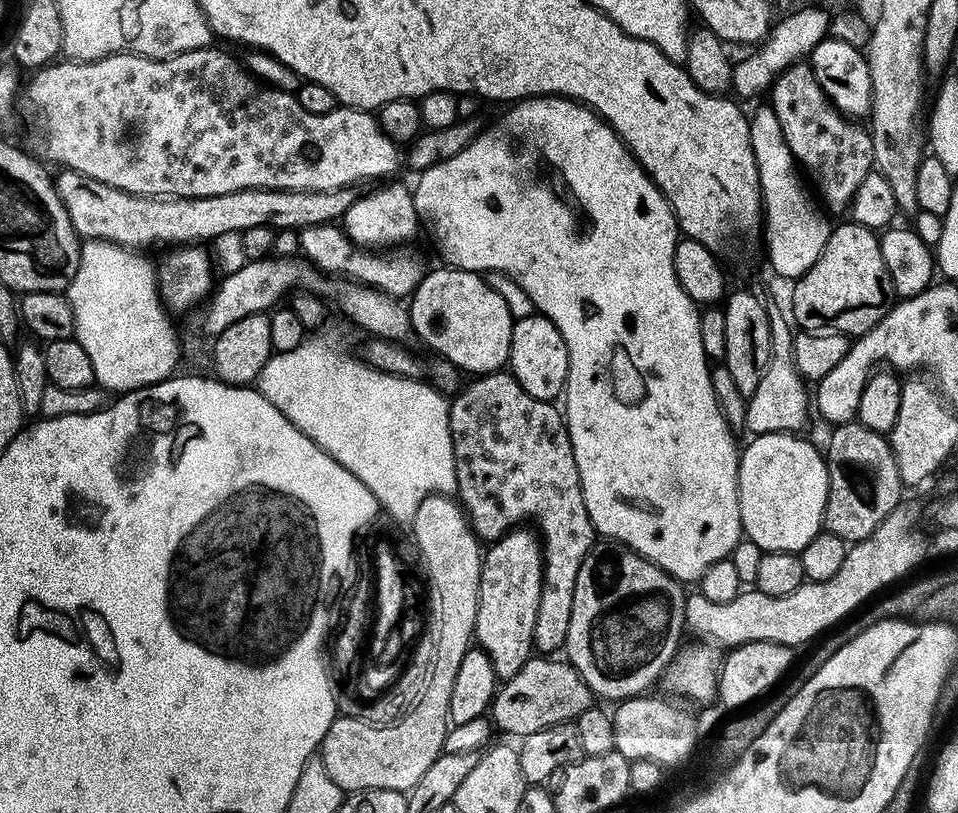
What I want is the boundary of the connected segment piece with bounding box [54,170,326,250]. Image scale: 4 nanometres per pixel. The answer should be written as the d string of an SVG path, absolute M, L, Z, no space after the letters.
M71 170L57 172L60 173L55 173L54 183L66 206L66 214L70 214L70 222L76 233L84 240L108 240L111 244L120 244L123 248L133 250L148 250L144 248L150 247L151 244L183 246L197 242L215 242L222 234L244 233L251 227L299 230L321 224L326 218L324 216L326 196L322 192L286 192L279 188L247 188L217 196L139 196L133 192L123 192L114 186L106 186L106 182L98 182L81 172Z

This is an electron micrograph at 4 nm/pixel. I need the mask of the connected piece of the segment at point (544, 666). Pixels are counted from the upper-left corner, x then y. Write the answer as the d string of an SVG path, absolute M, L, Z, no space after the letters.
M532 656L529 660L518 669L516 674L508 676L499 685L493 695L490 705L490 718L493 725L496 725L504 732L516 736L515 738L523 738L532 733L536 733L540 729L549 728L556 724L565 724L575 721L588 708L593 707L594 697L592 692L581 680L581 676L577 674L574 668L567 661L556 661L556 658L546 656Z

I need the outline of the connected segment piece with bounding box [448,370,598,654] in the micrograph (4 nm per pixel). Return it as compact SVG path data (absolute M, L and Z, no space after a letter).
M501 370L499 372L489 372L487 374L477 375L475 378L463 385L462 390L457 391L451 397L448 405L448 425L450 426L450 434L452 435L452 445L454 446L454 458L456 459L456 491L458 503L464 510L464 515L468 518L468 526L476 533L477 540L481 542L495 542L500 537L505 536L507 532L513 531L523 520L533 520L540 527L539 535L542 537L542 555L546 561L547 567L550 569L550 576L556 579L556 593L552 596L552 612L548 610L541 611L536 618L536 630L534 633L535 647L544 654L559 653L564 646L564 639L570 630L570 610L574 602L574 590L576 589L576 579L580 573L582 562L589 559L590 553L593 551L592 539L597 539L598 533L592 527L590 522L590 514L586 510L586 502L584 501L584 491L580 485L580 475L578 474L578 466L574 462L574 450L572 443L568 437L568 426L565 417L562 415L561 409L555 403L539 400L538 398L530 398L530 394L526 394L526 390L522 390L522 386L512 377L511 371Z

